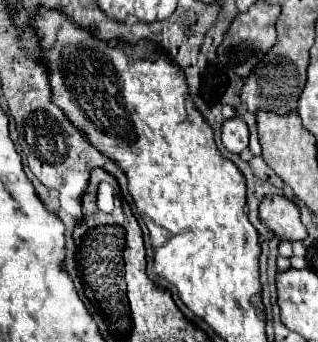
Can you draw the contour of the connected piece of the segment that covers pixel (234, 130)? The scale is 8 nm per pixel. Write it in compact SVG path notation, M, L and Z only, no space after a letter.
M231 117L223 123L223 145L231 153L241 153L249 145L249 127L241 117Z

